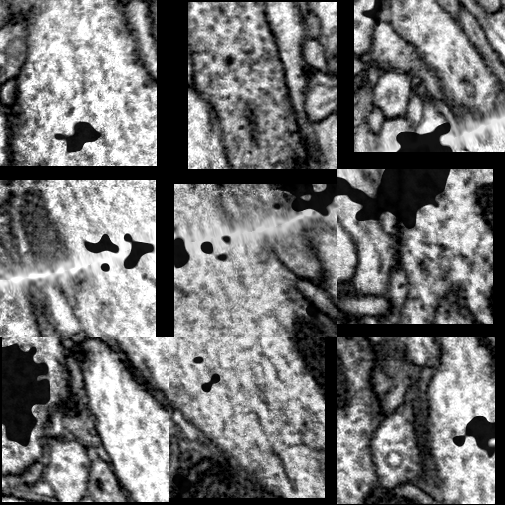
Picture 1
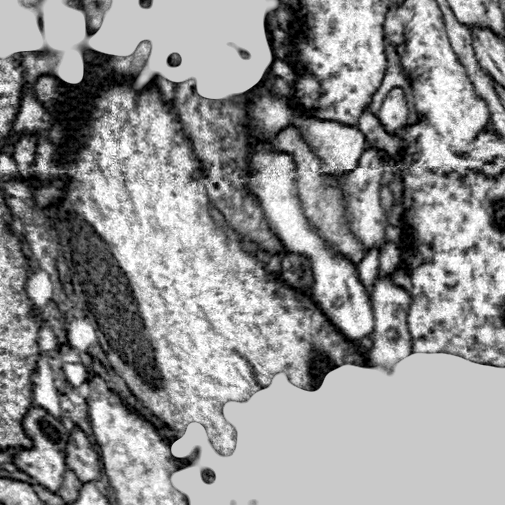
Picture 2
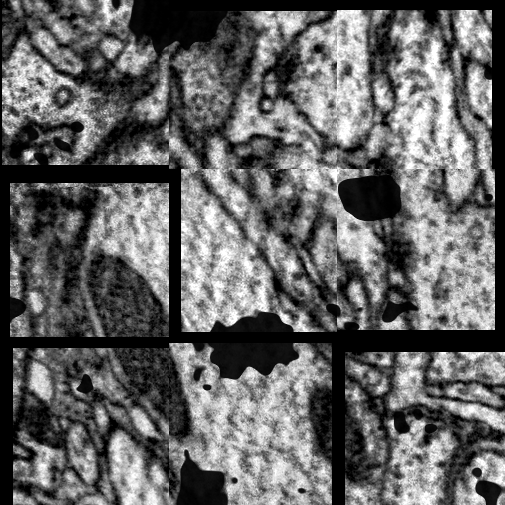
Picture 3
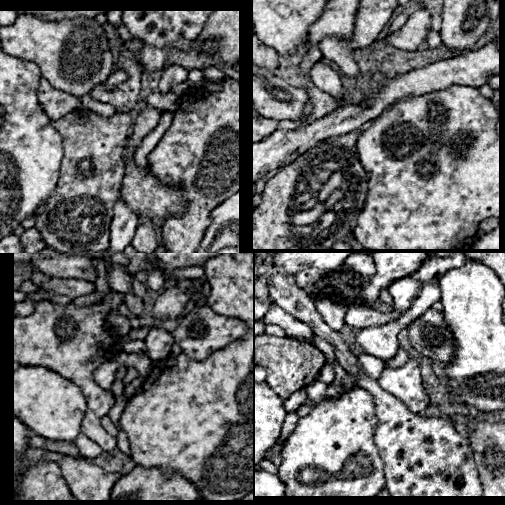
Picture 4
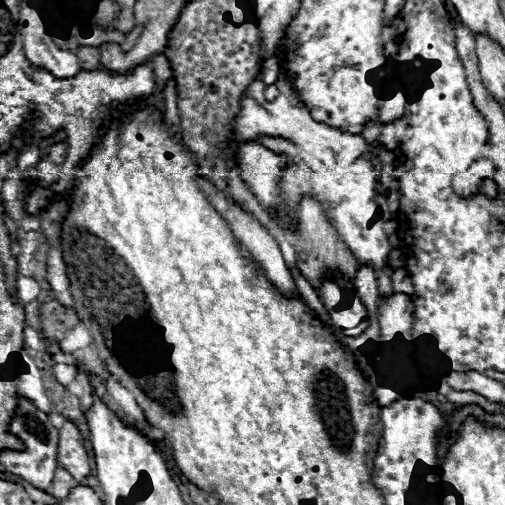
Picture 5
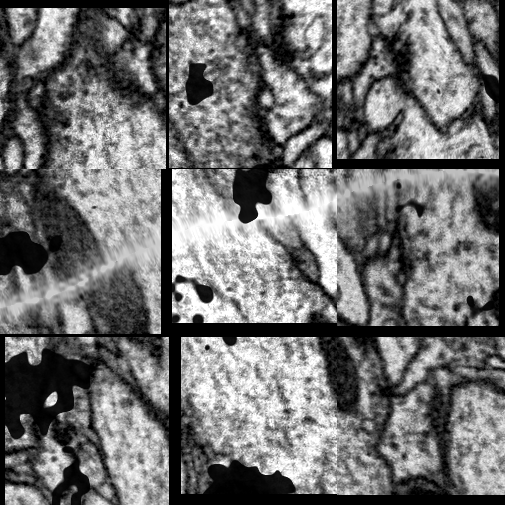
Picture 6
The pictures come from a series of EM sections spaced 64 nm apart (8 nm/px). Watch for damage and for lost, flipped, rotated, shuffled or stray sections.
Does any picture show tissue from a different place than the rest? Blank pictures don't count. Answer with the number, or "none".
4

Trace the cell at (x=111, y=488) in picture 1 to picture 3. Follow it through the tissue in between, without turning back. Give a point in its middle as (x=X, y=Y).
(x=83, y=458)

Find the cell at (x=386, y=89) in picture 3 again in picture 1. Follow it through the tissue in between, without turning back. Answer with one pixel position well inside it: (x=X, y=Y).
(x=392, y=93)

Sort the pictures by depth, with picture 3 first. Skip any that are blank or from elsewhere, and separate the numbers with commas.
3, 5, 2, 6, 1

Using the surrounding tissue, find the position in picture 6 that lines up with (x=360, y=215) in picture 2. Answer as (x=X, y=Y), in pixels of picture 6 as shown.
(x=358, y=215)

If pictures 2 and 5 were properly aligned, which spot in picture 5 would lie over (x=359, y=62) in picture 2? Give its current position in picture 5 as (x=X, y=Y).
(x=354, y=63)

